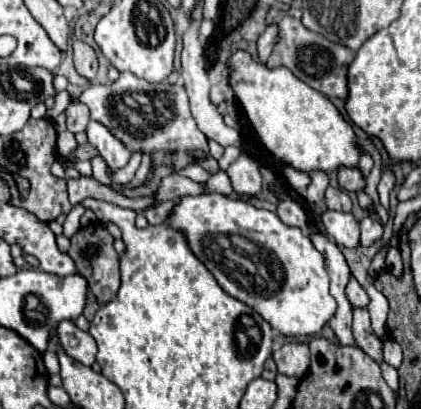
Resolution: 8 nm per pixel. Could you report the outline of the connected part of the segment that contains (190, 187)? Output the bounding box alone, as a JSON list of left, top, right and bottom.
[156,173,206,203]

